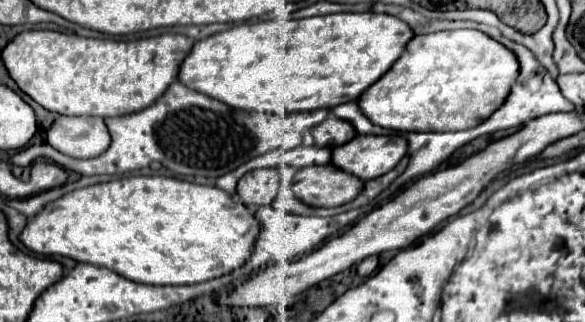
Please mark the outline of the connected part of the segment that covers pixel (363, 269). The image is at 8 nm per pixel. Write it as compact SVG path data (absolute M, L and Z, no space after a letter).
M378 255L366 257L366 259L358 265L358 275L360 275L360 277L368 277L376 267L378 267Z

